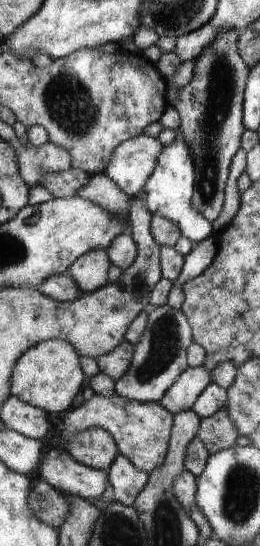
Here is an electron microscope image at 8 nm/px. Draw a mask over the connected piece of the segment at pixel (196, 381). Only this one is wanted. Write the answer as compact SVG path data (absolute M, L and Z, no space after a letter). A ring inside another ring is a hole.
M204 366L188 367L166 390L159 403L169 409L172 414L190 411L199 396L212 383L212 376Z

